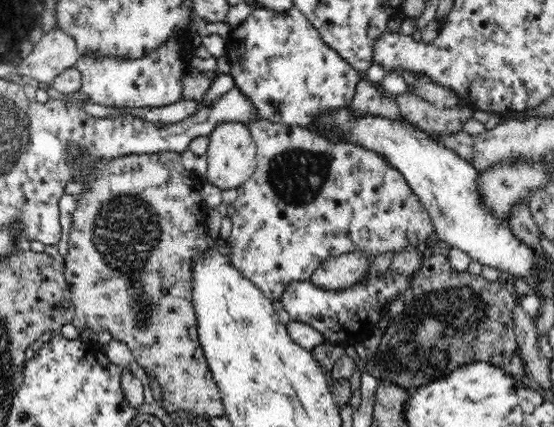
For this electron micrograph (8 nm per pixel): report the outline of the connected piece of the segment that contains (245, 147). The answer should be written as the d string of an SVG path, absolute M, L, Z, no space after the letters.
M223 121L215 125L209 135L207 149L207 181L219 189L235 189L243 185L256 168L257 148L246 124L239 121Z

